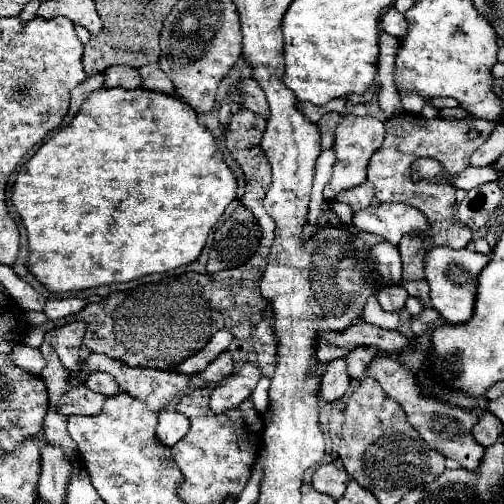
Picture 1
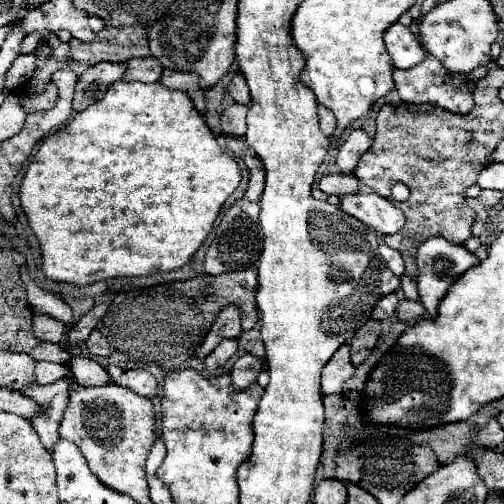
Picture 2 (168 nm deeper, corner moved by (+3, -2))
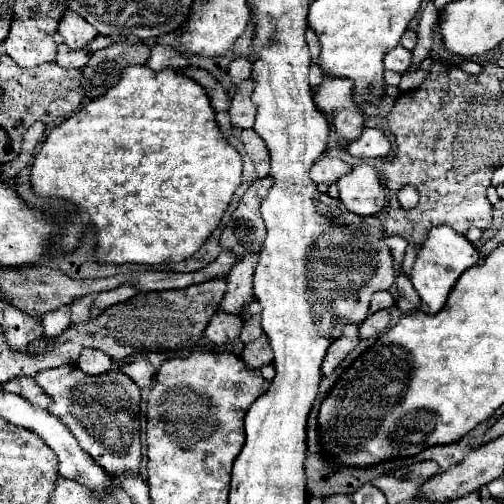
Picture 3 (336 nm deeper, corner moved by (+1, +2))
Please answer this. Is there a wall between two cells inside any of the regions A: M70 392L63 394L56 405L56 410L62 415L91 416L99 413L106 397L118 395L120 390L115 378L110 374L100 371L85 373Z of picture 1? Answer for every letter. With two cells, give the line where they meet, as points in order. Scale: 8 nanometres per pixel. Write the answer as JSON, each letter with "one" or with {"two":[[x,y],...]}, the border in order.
{"A":{"two":[[79,382],[94,392],[106,396]]}}

